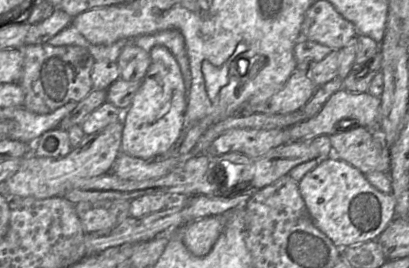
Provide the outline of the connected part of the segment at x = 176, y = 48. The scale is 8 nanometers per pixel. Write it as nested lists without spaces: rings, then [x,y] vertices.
[[[169,29],[149,35],[142,35],[133,39],[132,42],[147,52],[150,52],[155,46],[164,46],[169,49],[179,64],[188,94],[191,85],[191,72],[184,37],[178,30]]]

